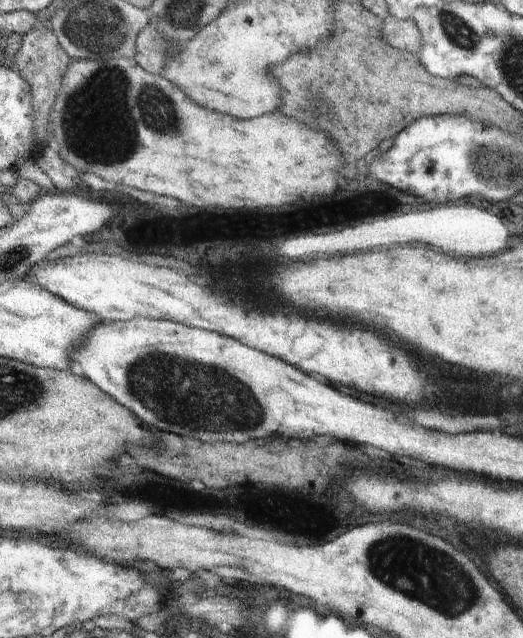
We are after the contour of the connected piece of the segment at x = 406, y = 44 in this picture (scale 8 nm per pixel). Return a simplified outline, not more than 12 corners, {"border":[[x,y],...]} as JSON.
{"border":[[393,16],[382,23],[382,39],[416,54],[422,43],[415,21]]}

